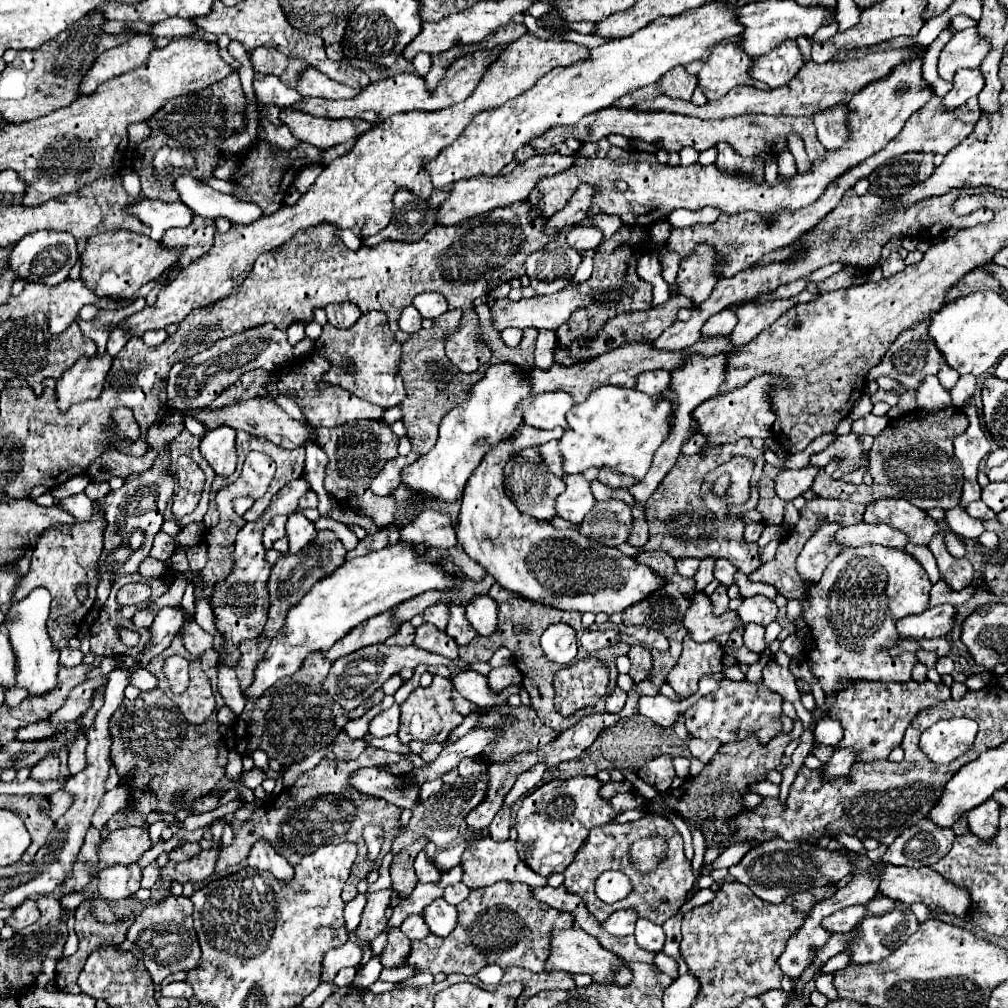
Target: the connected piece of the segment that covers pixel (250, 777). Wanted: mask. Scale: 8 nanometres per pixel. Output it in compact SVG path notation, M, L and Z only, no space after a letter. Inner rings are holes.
M251 769L251 771L243 773L243 785L249 787L249 789L259 787L259 785L263 783L263 779L265 779L265 775L263 775L259 769Z

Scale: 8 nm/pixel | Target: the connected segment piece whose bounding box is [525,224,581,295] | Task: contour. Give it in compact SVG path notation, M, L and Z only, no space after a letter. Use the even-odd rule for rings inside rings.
M573 224L565 227L557 241L547 243L543 249L527 257L527 277L537 295L547 295L565 289L569 285L569 279L573 279L575 271L579 269L581 255L567 247L566 242L567 231L577 226Z

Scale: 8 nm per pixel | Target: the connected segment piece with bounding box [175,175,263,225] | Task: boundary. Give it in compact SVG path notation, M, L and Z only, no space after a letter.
M181 175L175 181L175 189L181 195L181 201L197 215L205 219L225 217L231 223L253 223L263 217L263 211L255 203L237 199L235 195L223 195L209 185L193 179L191 175Z

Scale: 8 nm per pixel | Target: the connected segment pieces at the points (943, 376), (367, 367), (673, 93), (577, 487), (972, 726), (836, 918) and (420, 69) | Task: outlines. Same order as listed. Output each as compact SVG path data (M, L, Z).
M945 367L937 377L939 377L939 381L941 381L941 385L943 385L945 389L951 389L951 387L957 383L959 373L955 373L955 369L951 369L951 367Z
M371 311L361 315L357 323L349 329L325 325L321 337L313 345L313 353L325 357L331 363L331 369L323 373L323 381L331 385L341 385L353 395L381 405L383 409L395 407L405 399L403 379L397 371L401 359L401 343L389 329L387 315L383 311Z
M685 67L683 71L671 71L667 73L665 77L661 77L657 81L657 87L669 95L669 97L681 97L681 99L691 99L695 87L697 87L697 81L695 81L695 75L691 75Z
M569 475L565 485L567 489L555 499L555 511L559 517L571 523L581 523L595 505L595 499L589 491L589 481L583 479L583 475Z
M947 719L929 727L919 747L935 763L949 763L969 749L977 735L977 723L971 719Z
M853 905L853 907L845 907L845 909L839 909L835 911L833 915L825 917L823 919L823 927L827 931L841 931L841 933L847 933L851 931L861 919L867 917L867 907L865 905Z
M419 53L419 55L415 55L413 57L413 61L411 61L411 67L413 67L413 71L417 73L417 75L427 75L429 73L429 69L431 69L431 57L429 55L425 55L425 53Z

